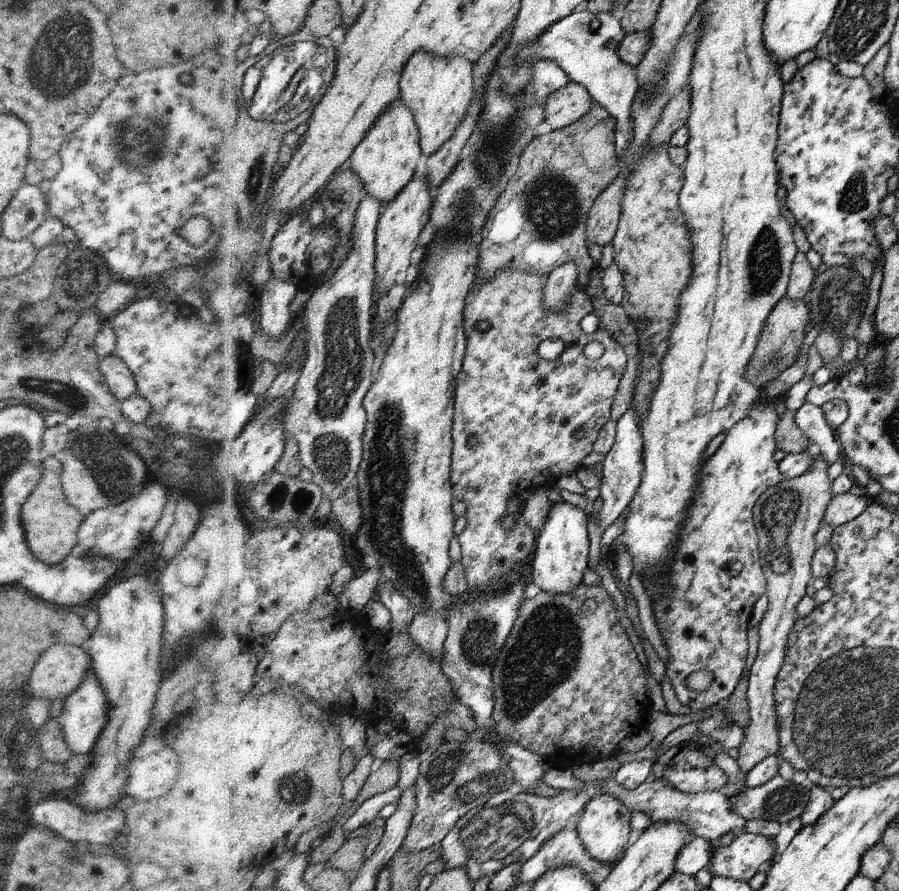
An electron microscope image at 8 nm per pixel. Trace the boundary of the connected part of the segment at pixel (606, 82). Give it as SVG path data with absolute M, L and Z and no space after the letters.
M588 10L573 12L566 19L559 20L538 40L532 44L524 44L520 60L536 60L546 58L555 60L570 77L570 81L586 87L595 103L601 105L611 116L616 118L616 151L617 157L626 155L631 140L634 139L634 101L640 92L636 67L624 64L619 57L619 44L626 33L622 22L610 12L593 13Z

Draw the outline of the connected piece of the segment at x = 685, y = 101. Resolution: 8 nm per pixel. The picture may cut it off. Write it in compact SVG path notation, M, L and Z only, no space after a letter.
M687 85L682 92L669 103L663 112L663 119L652 132L649 145L657 147L662 143L669 143L674 132L686 125L691 112L691 88Z

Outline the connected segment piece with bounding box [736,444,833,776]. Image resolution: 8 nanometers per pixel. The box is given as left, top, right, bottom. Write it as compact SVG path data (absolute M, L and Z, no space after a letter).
M811 447L807 451L813 451L813 461L810 469L801 476L792 479L782 479L775 487L769 487L767 491L759 497L758 503L754 507L754 524L759 536L759 553L760 565L762 571L767 578L767 592L765 596L770 602L767 615L764 616L762 623L759 625L760 642L758 642L758 656L754 660L754 664L750 668L748 678L748 689L746 698L749 704L750 715L749 725L744 728L744 739L738 746L739 755L736 758L740 772L746 775L751 772L752 768L762 763L768 756L778 754L778 718L776 718L775 705L775 684L780 672L783 668L787 657L787 643L791 635L792 628L795 627L796 606L798 602L804 598L806 588L812 580L812 556L816 552L816 536L818 535L822 522L832 501L833 483L828 478L828 462L816 447Z

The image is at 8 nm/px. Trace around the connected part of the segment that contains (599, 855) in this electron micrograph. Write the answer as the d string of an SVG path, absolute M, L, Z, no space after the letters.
M604 792L594 795L586 806L583 807L583 816L573 832L579 836L584 850L588 851L590 858L602 862L602 864L616 865L623 853L630 838L630 817L631 811L611 793Z

